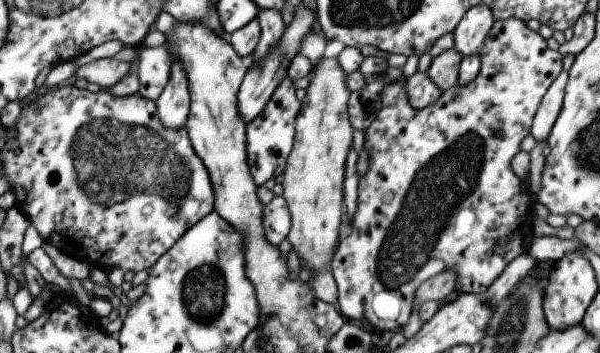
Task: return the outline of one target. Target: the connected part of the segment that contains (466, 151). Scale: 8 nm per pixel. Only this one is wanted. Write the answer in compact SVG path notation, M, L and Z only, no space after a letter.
M517 18L497 20L489 30L478 54L481 60L481 69L477 77L467 85L458 84L449 88L427 107L417 109L409 103L406 90L406 78L402 75L396 80L385 81L380 91L382 108L370 127L365 132L364 147L369 157L369 169L358 181L358 200L355 210L352 230L350 234L338 243L329 266L338 287L338 309L345 318L362 321L365 318L372 330L383 332L386 337L394 334L396 329L403 329L409 321L417 288L430 277L451 270L456 274L455 295L459 293L474 293L482 296L489 286L505 271L505 268L518 255L527 253L533 237L531 228L535 217L536 197L528 190L527 183L519 179L512 170L514 155L521 151L521 142L527 135L533 133L534 117L543 96L549 86L564 70L562 68L562 53L551 50L538 31L529 29L526 22Z

